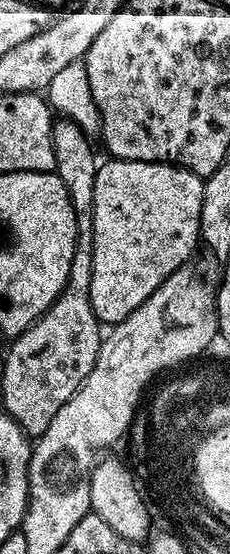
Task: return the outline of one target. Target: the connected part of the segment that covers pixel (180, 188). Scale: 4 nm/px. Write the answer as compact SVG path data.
M105 160L98 165L95 176L95 200L93 201L93 235L95 252L91 260L91 288L89 299L98 323L121 322L143 300L181 266L190 261L193 249L199 246L201 237L201 213L203 212L204 181L195 172L172 162L123 162Z

